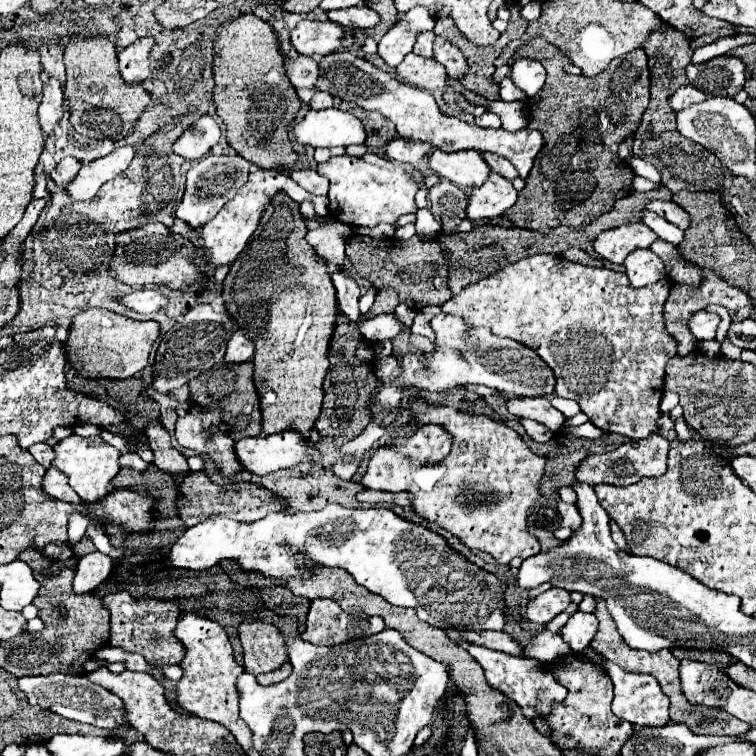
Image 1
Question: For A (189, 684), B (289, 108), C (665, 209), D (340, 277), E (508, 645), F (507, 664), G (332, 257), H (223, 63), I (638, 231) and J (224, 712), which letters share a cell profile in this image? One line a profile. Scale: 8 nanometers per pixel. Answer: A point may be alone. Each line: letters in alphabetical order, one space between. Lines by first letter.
A J
B H
C
D
E
F
G
I

